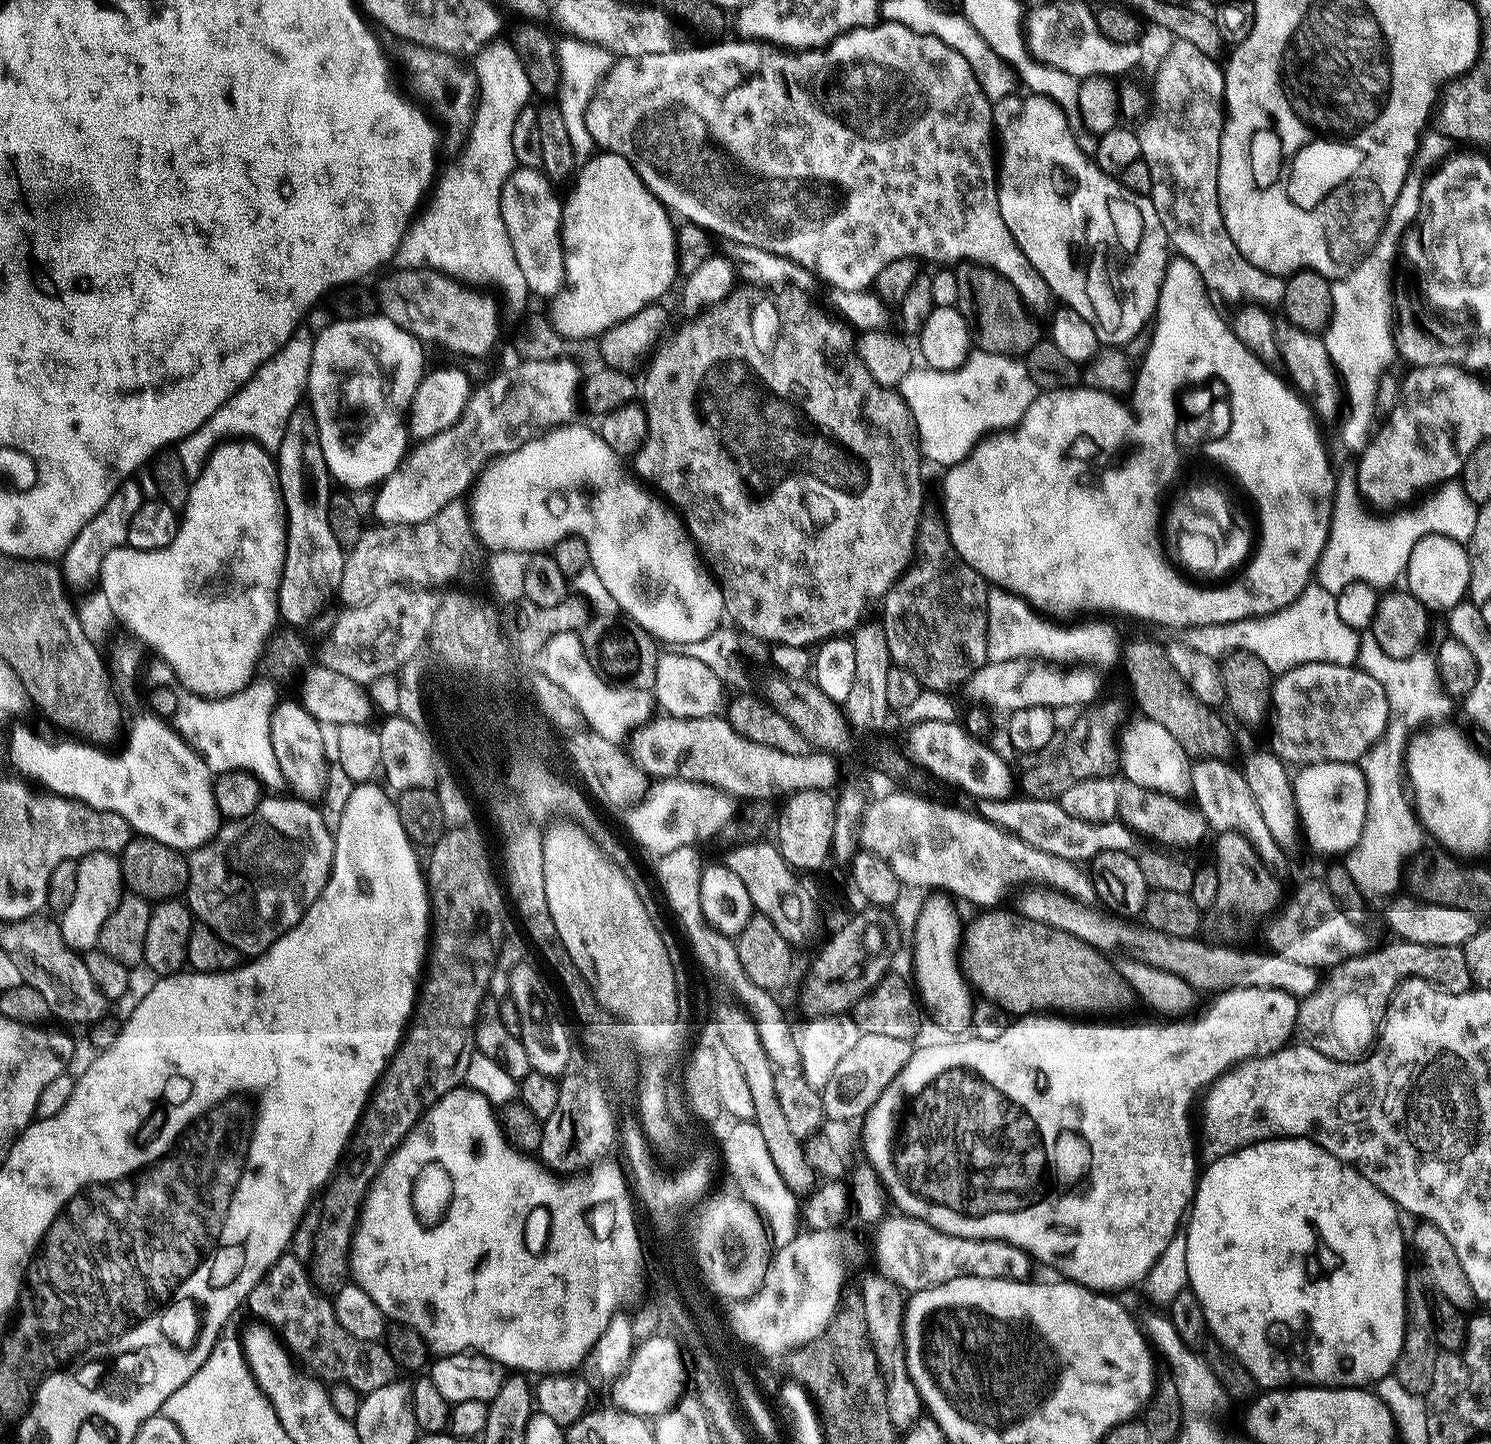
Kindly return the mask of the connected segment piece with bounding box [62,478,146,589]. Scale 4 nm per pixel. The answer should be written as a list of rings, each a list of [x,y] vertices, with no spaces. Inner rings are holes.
[[[129,478],[122,486],[118,486],[118,490],[114,490],[114,494],[110,494],[106,506],[102,506],[102,510],[98,510],[98,514],[94,514],[94,518],[90,518],[90,522],[86,522],[82,530],[78,530],[78,538],[70,542],[62,557],[62,575],[69,589],[88,588],[91,584],[93,587],[99,581],[106,554],[127,545],[130,522],[134,519],[134,514],[138,514],[138,506],[142,506],[145,499],[146,493],[141,485],[135,479]]]

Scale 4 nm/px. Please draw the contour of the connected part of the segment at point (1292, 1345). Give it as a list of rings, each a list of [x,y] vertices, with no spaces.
[[[1281,1138],[1278,1140],[1260,1140],[1256,1144],[1251,1144],[1245,1148],[1240,1148],[1237,1152],[1231,1152],[1229,1156],[1223,1156],[1217,1160],[1211,1161],[1207,1165],[1208,1169],[1202,1171],[1198,1176],[1196,1186],[1196,1195],[1190,1201],[1190,1215],[1186,1220],[1186,1270],[1188,1271],[1187,1287],[1202,1302],[1202,1310],[1206,1314],[1209,1333],[1224,1347],[1227,1352],[1234,1354],[1234,1358],[1253,1378],[1257,1385],[1264,1390],[1280,1390],[1285,1386],[1315,1386],[1317,1388],[1362,1388],[1367,1389],[1375,1385],[1376,1381],[1381,1380],[1383,1376],[1389,1375],[1395,1369],[1396,1359],[1402,1350],[1404,1341],[1404,1330],[1406,1327],[1406,1283],[1404,1284],[1404,1244],[1406,1248],[1406,1232],[1400,1229],[1400,1216],[1395,1204],[1382,1190],[1373,1186],[1361,1172],[1352,1167],[1351,1164],[1345,1164],[1343,1160],[1334,1158],[1334,1154],[1327,1152],[1324,1147],[1315,1140],[1305,1140],[1303,1138]]]

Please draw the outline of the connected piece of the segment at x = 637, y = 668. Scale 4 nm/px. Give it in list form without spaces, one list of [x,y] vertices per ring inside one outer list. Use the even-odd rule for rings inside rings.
[[[593,615],[582,629],[584,653],[603,680],[625,688],[655,689],[656,667],[661,653],[656,652],[657,641],[640,624],[623,615]]]

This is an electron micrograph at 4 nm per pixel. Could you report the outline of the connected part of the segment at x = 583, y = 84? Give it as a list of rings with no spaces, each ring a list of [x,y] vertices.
[[[569,36],[561,37],[556,45],[556,62],[559,66],[559,84],[556,87],[556,105],[565,119],[566,132],[569,135],[571,150],[574,151],[575,162],[582,166],[591,159],[596,150],[593,135],[586,128],[585,110],[590,98],[596,92],[601,77],[608,72],[614,63],[612,54],[602,47],[584,43],[580,39]]]

